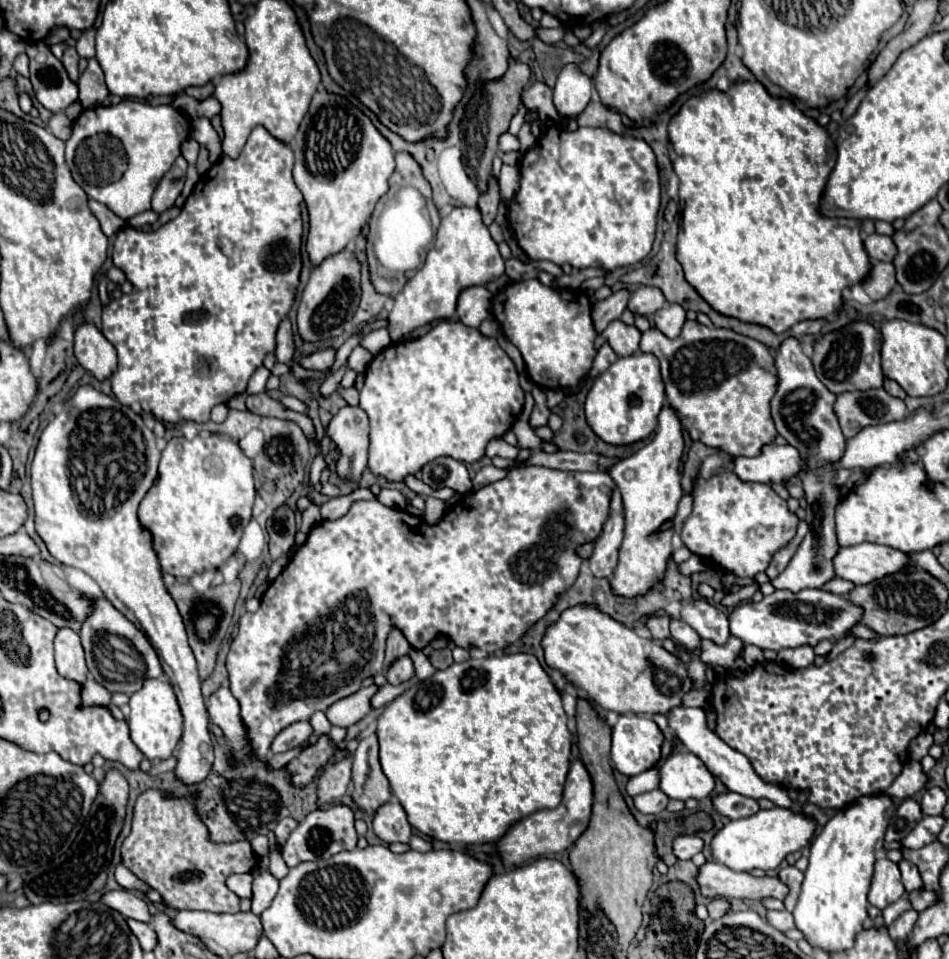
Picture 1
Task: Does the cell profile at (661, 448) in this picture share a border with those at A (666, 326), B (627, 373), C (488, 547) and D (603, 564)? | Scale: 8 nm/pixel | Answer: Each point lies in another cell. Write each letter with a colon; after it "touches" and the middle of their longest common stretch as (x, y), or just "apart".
A: apart
B: touches (656, 424)
C: touches (612, 479)
D: touches (620, 547)

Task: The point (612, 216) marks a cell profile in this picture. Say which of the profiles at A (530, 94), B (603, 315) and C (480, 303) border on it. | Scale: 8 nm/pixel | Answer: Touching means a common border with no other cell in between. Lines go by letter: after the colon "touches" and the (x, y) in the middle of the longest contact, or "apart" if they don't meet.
A: touches (552, 124)
B: apart
C: apart

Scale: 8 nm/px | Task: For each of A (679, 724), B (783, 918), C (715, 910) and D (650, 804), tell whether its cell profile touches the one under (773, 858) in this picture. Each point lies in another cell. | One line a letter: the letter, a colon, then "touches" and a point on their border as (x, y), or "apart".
A: touches (789, 809)
B: apart
C: apart
D: apart

